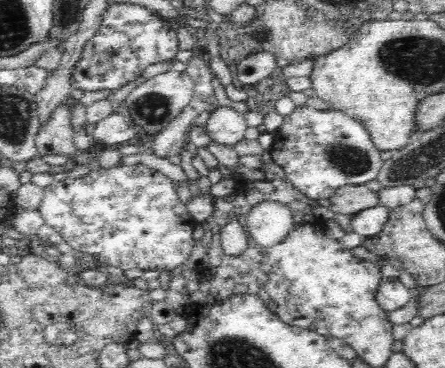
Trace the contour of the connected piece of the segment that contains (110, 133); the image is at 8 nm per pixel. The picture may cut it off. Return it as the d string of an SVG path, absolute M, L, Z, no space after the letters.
M112 114L105 120L98 122L92 132L92 138L96 144L104 144L108 147L132 143L140 135L140 129L134 125L130 126L126 122L126 116L120 114Z

